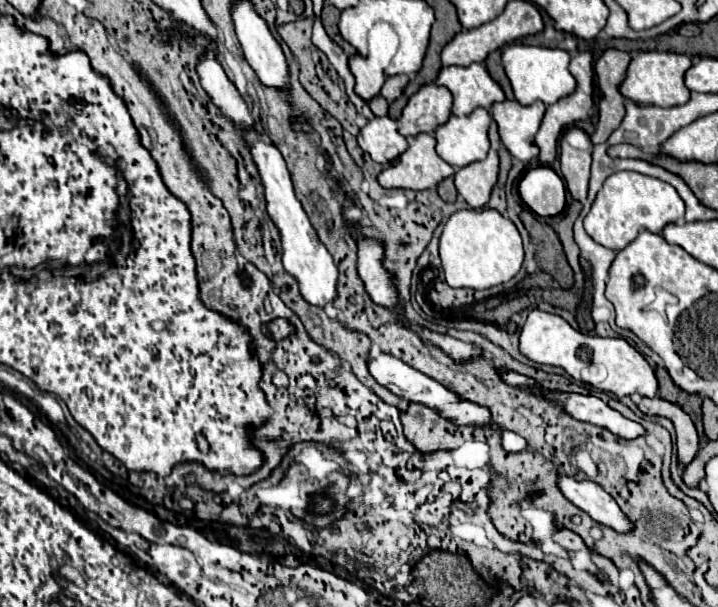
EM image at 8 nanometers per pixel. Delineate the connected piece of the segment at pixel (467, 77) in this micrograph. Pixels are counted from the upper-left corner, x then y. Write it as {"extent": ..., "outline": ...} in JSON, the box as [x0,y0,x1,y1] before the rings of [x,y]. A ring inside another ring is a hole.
{"extent":[437,64,505,116],"outline":[[[471,64],[471,66],[453,66],[453,68],[443,68],[437,78],[439,86],[449,88],[453,94],[453,114],[455,116],[469,116],[475,108],[485,108],[489,110],[495,102],[503,102],[505,94],[501,86],[489,76],[483,64]]]}

